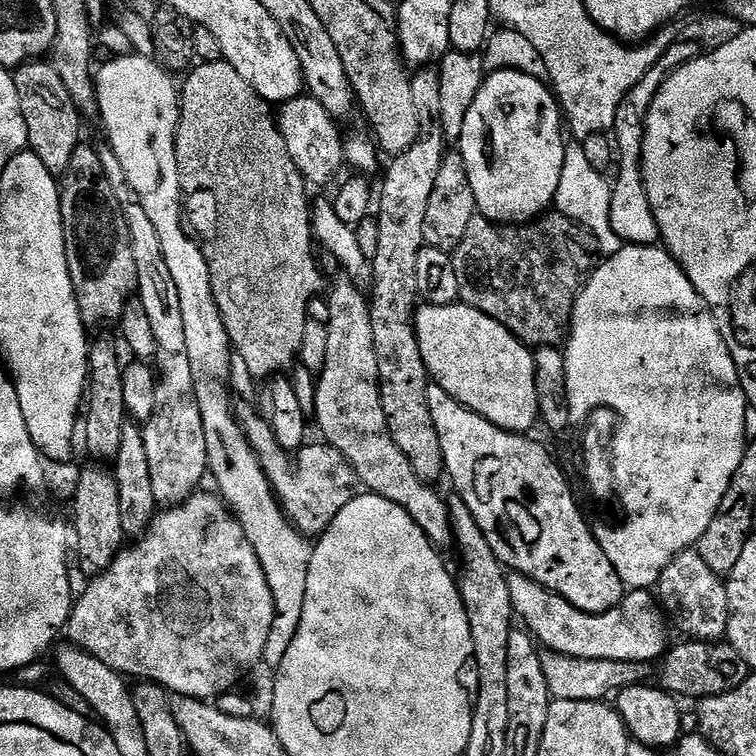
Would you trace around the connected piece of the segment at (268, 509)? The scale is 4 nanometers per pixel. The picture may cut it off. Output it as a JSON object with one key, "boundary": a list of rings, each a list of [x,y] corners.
{"boundary":[[[236,486],[233,487],[227,503],[234,509],[235,519],[239,520],[241,528],[244,529],[244,535],[252,545],[252,553],[262,566],[266,582],[270,586],[276,617],[272,623],[269,645],[286,646],[292,640],[292,635],[295,634],[298,622],[302,618],[302,606],[306,598],[306,574],[313,545],[292,527],[275,493],[270,490],[263,491],[248,493]]]}

